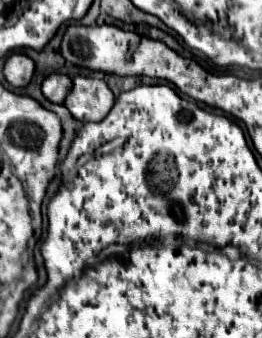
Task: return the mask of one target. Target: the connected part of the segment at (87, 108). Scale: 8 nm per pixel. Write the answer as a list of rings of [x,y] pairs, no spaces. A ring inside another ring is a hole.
[[[74,77],[72,89],[64,99],[64,107],[72,113],[74,119],[86,121],[102,121],[114,105],[114,95],[108,85],[100,79],[92,77]]]

